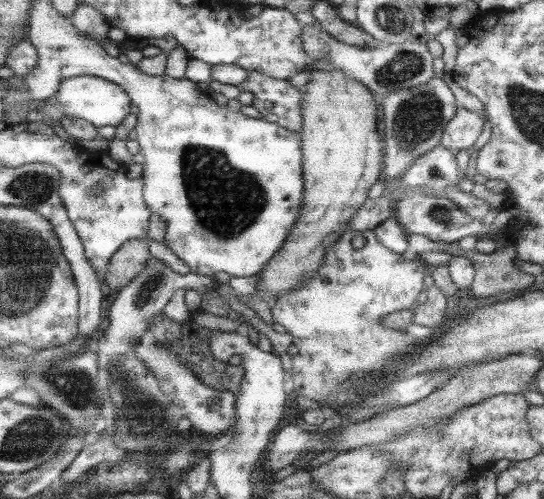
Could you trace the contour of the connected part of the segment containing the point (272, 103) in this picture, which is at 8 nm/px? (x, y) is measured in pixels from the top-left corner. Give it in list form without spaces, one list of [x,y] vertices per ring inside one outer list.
[[[247,72],[245,80],[238,85],[240,91],[253,93],[251,105],[259,111],[261,119],[271,122],[287,131],[297,133],[301,129],[301,88],[289,86],[285,80],[272,80],[267,74]]]

